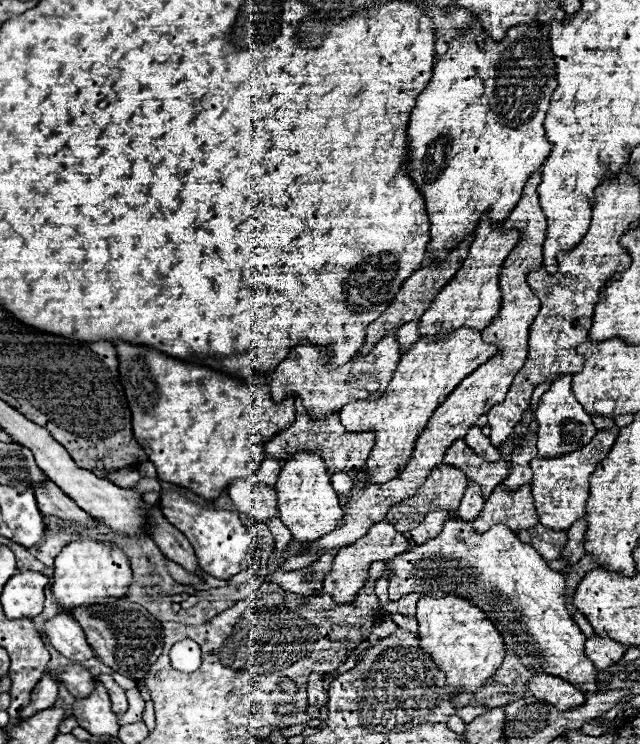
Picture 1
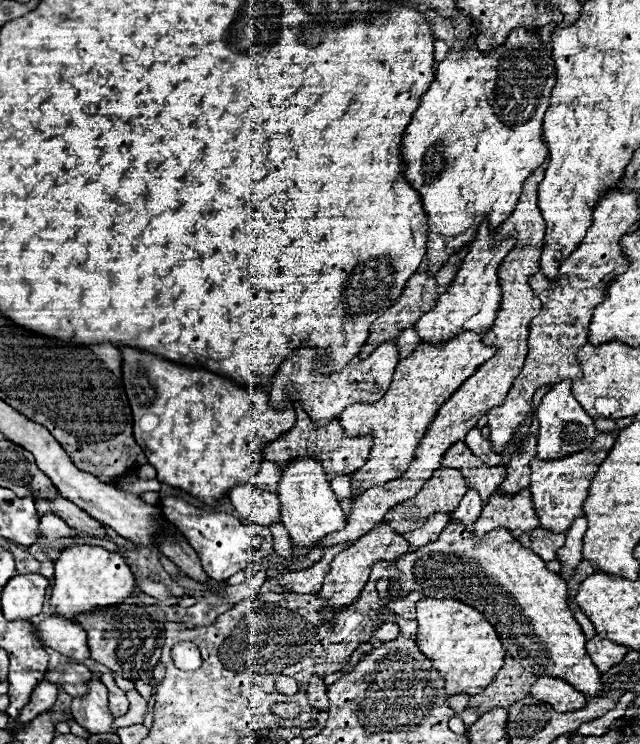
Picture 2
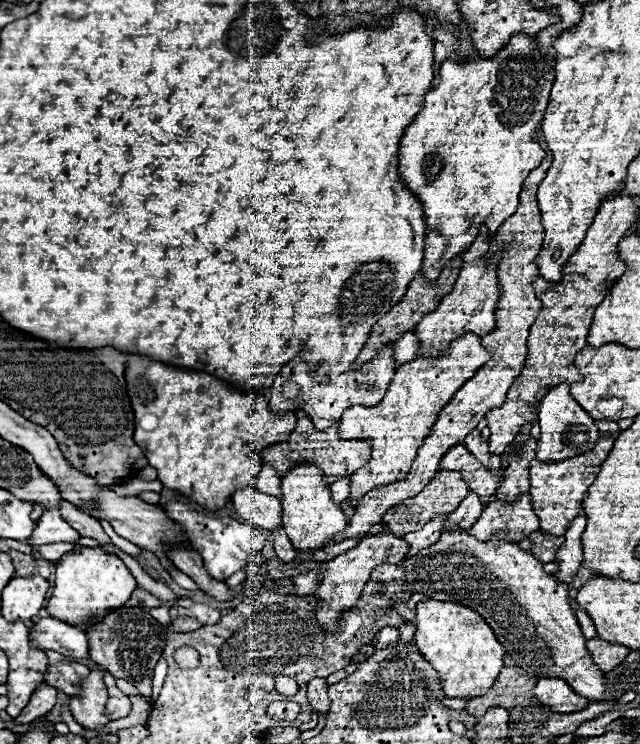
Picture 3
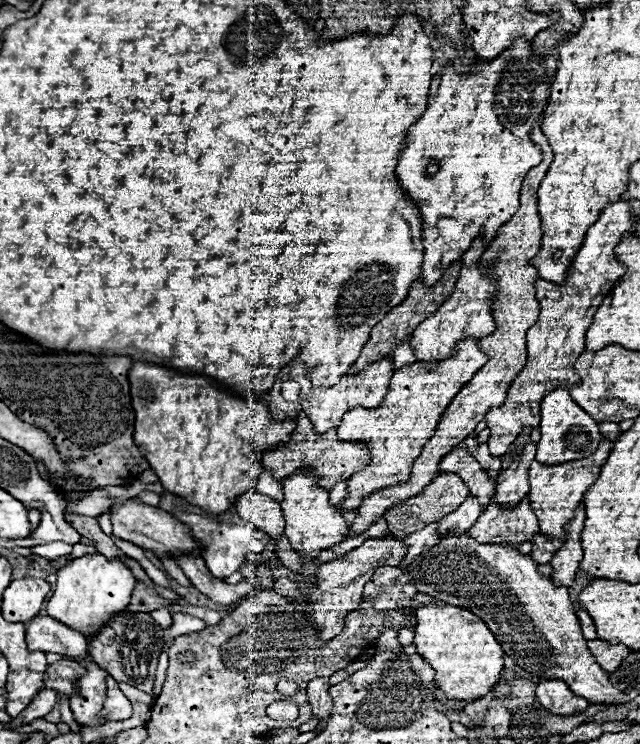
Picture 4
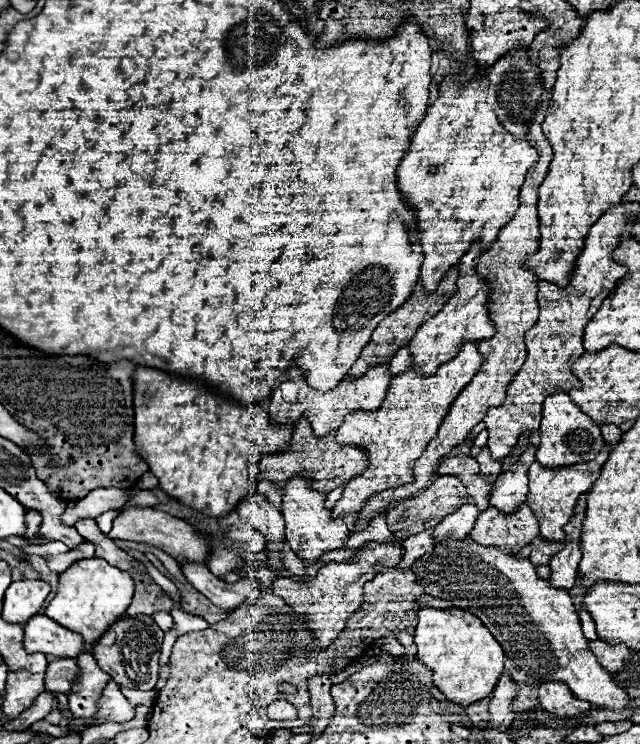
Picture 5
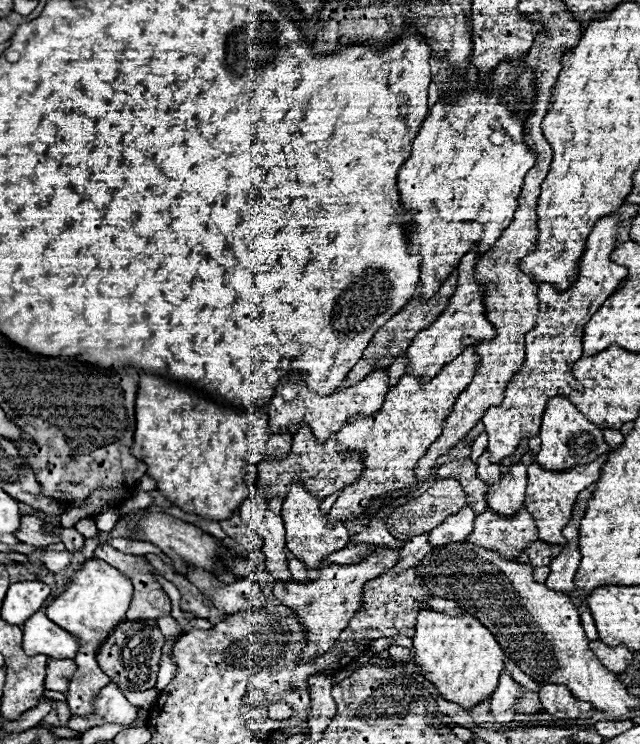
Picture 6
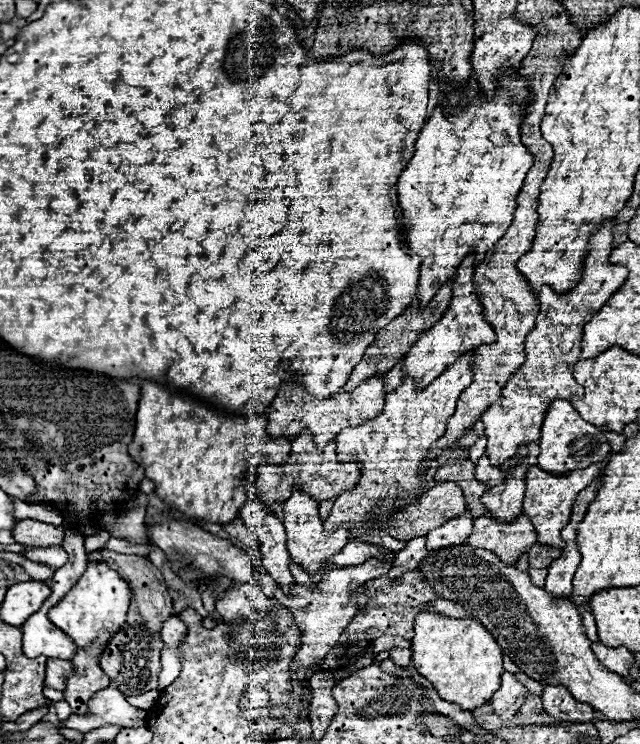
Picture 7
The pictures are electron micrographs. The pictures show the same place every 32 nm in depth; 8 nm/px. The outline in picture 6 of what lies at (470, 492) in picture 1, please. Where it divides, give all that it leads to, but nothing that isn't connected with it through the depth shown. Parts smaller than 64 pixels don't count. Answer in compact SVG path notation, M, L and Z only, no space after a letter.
M464 506L456 516L450 516L444 524L430 530L428 542L432 548L438 548L440 544L450 544L450 540L466 540L474 526L474 510L470 506Z

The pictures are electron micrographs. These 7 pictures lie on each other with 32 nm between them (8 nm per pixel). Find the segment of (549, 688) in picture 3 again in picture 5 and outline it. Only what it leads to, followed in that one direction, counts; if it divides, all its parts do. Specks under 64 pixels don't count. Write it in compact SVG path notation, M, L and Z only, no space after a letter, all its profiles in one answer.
M546 682L538 688L538 700L552 716L588 716L590 704L578 700L562 682Z

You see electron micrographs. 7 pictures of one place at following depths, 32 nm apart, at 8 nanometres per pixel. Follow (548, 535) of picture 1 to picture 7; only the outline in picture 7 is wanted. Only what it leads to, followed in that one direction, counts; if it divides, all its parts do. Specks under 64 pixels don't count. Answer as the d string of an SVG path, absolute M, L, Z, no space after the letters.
M534 544L528 550L530 568L548 568L556 558L560 558L558 548L550 548L550 546L544 546L544 544Z

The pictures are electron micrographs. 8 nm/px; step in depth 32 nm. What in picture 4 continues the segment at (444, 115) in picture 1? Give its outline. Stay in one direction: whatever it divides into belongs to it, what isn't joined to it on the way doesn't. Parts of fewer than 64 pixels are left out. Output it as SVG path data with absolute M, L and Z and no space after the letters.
M518 38L514 44L504 50L494 62L474 62L472 72L458 74L448 64L442 74L438 94L428 98L428 108L422 118L410 128L406 148L402 150L398 162L398 180L408 198L420 208L422 218L422 246L424 246L424 264L420 278L428 288L440 280L444 268L452 260L460 260L462 254L470 248L474 238L482 236L484 246L488 246L500 226L504 226L510 216L516 214L518 194L524 176L530 168L540 164L542 152L528 138L534 122L540 118L548 84L540 58L534 56L532 44Z

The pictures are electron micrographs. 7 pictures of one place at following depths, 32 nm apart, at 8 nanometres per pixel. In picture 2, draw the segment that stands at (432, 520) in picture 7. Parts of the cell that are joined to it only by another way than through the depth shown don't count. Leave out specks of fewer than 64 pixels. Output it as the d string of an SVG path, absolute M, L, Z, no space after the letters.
M440 468L424 484L424 488L418 492L418 496L404 500L404 502L396 504L394 508L390 508L388 514L384 516L384 520L386 520L386 524L392 524L392 528L396 528L396 532L400 532L400 534L412 532L412 530L420 528L420 524L424 524L424 520L428 520L428 516L432 516L432 512L454 512L458 508L460 500L466 496L466 492L468 492L468 482L464 480L464 476L458 470Z

